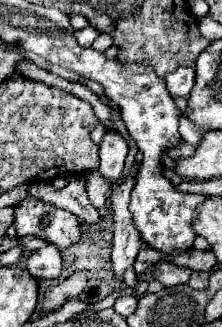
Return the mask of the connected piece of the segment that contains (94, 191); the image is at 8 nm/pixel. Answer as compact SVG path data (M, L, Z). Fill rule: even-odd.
M94 170L94 172L90 172L90 174L86 176L86 192L90 202L92 202L96 208L106 206L106 200L108 200L108 194L110 194L112 184L110 184L108 180L104 180L98 170Z

